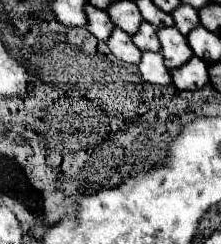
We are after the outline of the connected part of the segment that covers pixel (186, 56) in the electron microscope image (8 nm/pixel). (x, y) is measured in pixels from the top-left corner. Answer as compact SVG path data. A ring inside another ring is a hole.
M161 28L161 30L157 30L157 36L161 40L165 66L169 70L179 68L179 66L183 66L183 64L187 64L191 60L193 50L187 44L187 38L181 36L181 32L177 28Z

